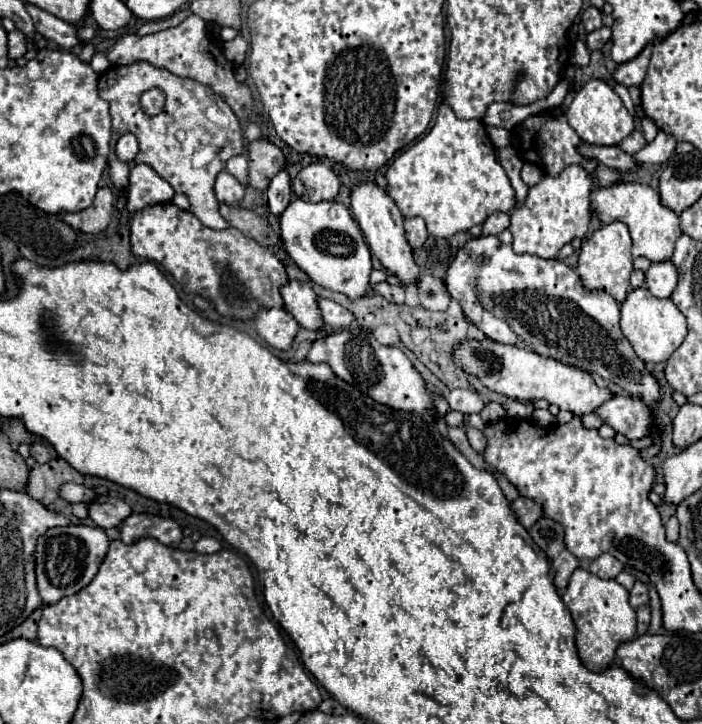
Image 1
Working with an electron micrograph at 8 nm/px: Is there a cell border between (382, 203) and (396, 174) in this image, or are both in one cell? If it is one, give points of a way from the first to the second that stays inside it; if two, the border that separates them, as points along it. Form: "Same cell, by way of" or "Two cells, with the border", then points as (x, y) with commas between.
Two cells, with the border (388, 192), (388, 194), (391, 196), (391, 199), (393, 199), (393, 201), (397, 204), (397, 207), (401, 210), (401, 213), (404, 215), (404, 217)

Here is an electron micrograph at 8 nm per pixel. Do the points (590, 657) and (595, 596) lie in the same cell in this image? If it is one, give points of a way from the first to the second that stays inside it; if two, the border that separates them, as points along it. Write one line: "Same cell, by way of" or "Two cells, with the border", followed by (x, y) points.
Same cell, by way of (603, 654), (602, 614)

